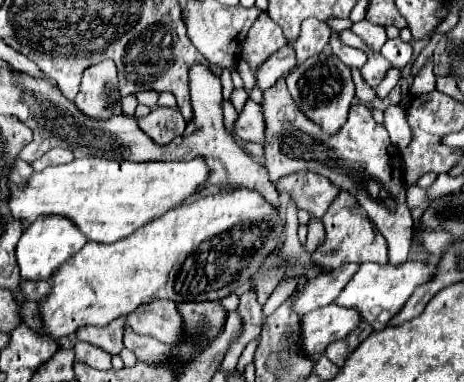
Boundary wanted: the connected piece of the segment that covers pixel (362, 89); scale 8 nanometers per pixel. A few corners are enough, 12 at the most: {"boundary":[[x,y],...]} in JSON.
{"boundary":[[353,70],[353,82],[357,98],[371,104],[375,90],[365,84],[359,70]]}

